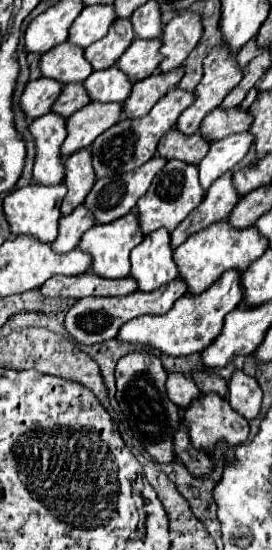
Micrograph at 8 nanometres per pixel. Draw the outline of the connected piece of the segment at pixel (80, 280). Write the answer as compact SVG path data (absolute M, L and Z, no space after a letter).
M80 273L76 277L52 277L42 289L48 297L74 297L82 299L88 295L96 297L120 297L136 291L136 281L128 275L124 279L104 279L96 273Z

